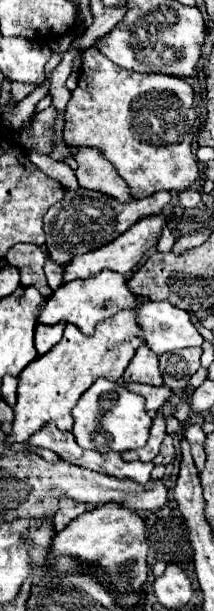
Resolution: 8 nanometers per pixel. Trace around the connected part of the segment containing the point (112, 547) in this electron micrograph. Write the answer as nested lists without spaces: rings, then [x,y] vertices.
[[[103,504],[71,520],[71,524],[55,536],[53,554],[77,556],[101,564],[109,572],[109,582],[117,592],[143,590],[143,582],[147,580],[145,522],[137,512],[121,508],[121,504]]]

